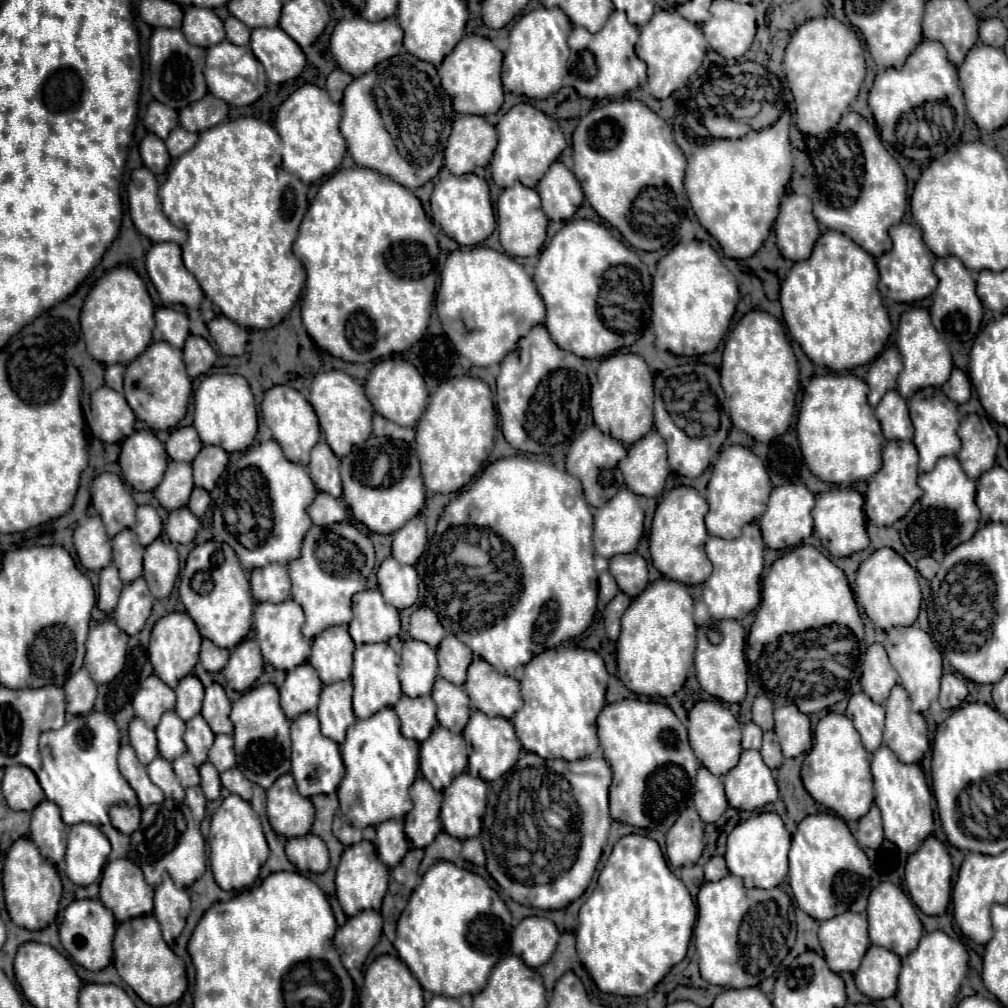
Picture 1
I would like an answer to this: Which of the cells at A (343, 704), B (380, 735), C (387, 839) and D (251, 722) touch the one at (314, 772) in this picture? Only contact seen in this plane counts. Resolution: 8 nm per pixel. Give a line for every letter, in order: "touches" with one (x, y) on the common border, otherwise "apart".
A: touches (322, 732)
B: touches (344, 766)
C: apart
D: touches (290, 745)

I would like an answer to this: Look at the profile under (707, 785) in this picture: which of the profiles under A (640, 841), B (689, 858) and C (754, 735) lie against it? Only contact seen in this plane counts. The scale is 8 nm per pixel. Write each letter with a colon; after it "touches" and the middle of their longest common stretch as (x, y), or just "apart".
A: apart
B: touches (697, 813)
C: apart

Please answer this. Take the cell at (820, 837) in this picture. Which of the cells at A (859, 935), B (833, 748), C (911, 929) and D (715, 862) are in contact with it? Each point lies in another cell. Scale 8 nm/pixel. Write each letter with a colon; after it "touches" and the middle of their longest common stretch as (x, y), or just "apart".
A: touches (842, 912)
B: touches (835, 815)
C: touches (868, 897)
D: apart

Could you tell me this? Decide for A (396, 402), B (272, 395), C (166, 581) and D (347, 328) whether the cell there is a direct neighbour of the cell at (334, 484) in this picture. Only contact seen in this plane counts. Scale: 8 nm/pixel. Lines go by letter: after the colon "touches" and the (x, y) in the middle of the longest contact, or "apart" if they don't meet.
A: apart
B: touches (310, 451)
C: apart
D: apart

